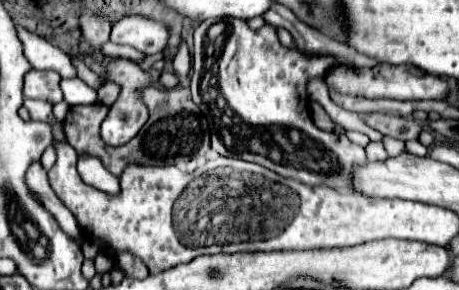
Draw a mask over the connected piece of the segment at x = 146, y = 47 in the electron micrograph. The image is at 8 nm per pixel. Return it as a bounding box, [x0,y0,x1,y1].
[111,16,169,54]

